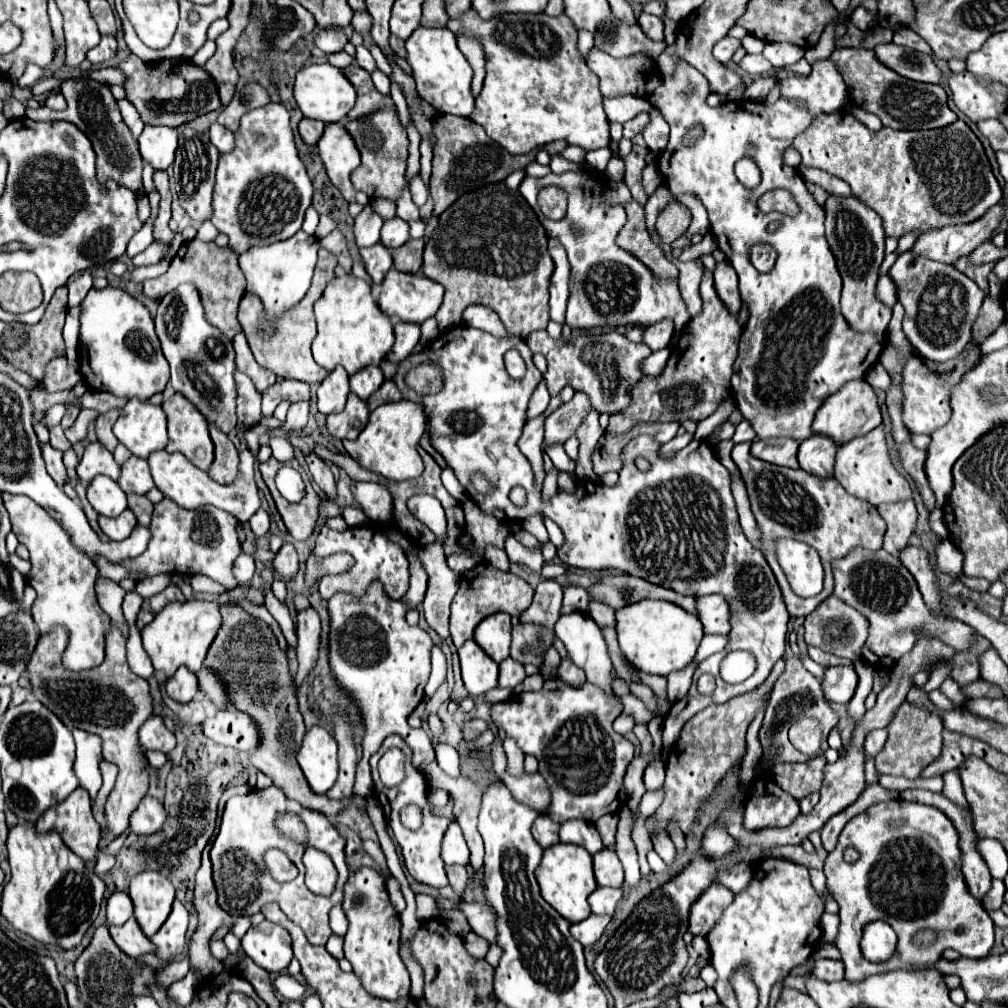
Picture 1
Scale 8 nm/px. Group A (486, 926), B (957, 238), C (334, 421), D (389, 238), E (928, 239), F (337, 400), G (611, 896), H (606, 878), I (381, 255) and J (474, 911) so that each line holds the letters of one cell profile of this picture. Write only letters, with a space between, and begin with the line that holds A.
A J
B E
C
D
F
G
H
I

